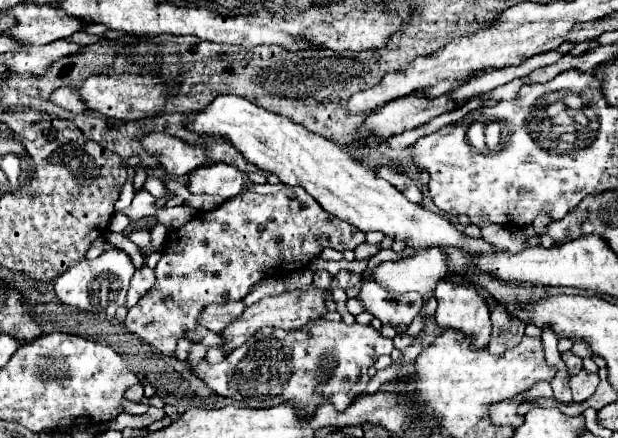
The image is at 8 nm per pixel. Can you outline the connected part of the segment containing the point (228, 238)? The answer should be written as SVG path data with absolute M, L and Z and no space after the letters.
M286 186L278 194L268 194L268 196L242 192L236 198L222 202L214 210L198 212L188 224L170 234L168 248L164 250L162 260L156 266L154 286L138 300L134 308L128 310L124 324L128 332L152 344L160 354L172 356L176 350L176 342L186 332L192 332L198 326L196 322L198 314L210 302L220 304L230 300L242 300L248 294L250 286L254 286L266 276L288 276L292 272L310 266L310 262L318 258L318 254L324 248L334 248L344 252L344 250L354 250L362 242L366 242L362 230L356 230L354 226L338 218L332 218L332 214L326 214L320 208L320 204L300 186Z

